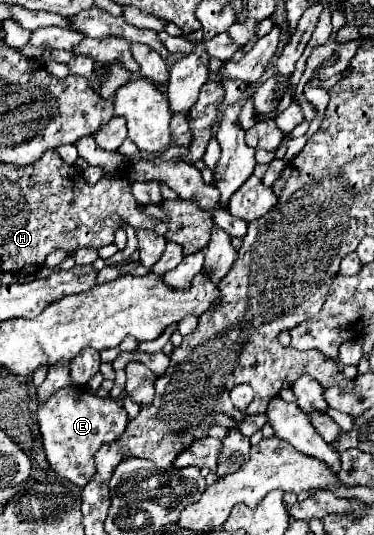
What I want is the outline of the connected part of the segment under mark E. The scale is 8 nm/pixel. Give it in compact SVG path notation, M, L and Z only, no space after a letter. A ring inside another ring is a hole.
M64 387L38 407L38 425L48 461L60 477L78 487L84 487L94 475L94 453L104 443L116 441L124 433L126 423L128 413L124 407L112 399L96 397L84 387Z

